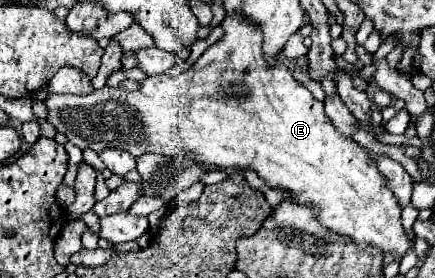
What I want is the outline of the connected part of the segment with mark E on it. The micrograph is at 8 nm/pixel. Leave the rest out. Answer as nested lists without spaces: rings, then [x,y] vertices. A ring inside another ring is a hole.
[[[225,16],[221,26],[225,30],[223,40],[209,46],[199,60],[177,78],[167,74],[149,76],[143,80],[141,90],[135,92],[105,86],[103,90],[93,90],[89,96],[49,96],[45,100],[49,108],[47,120],[81,150],[91,148],[101,152],[105,148],[119,148],[135,158],[145,152],[161,156],[197,154],[197,162],[213,164],[223,170],[251,168],[271,188],[281,188],[299,200],[299,204],[313,208],[315,218],[325,228],[349,236],[359,248],[375,246],[383,254],[391,252],[403,258],[413,248],[413,240],[409,240],[401,224],[401,206],[387,178],[379,172],[377,162],[369,158],[367,150],[355,140],[335,132],[333,122],[325,116],[323,102],[315,100],[313,94],[291,76],[287,66],[277,64],[265,68],[261,32],[257,32],[253,24],[245,24],[241,16]]]

